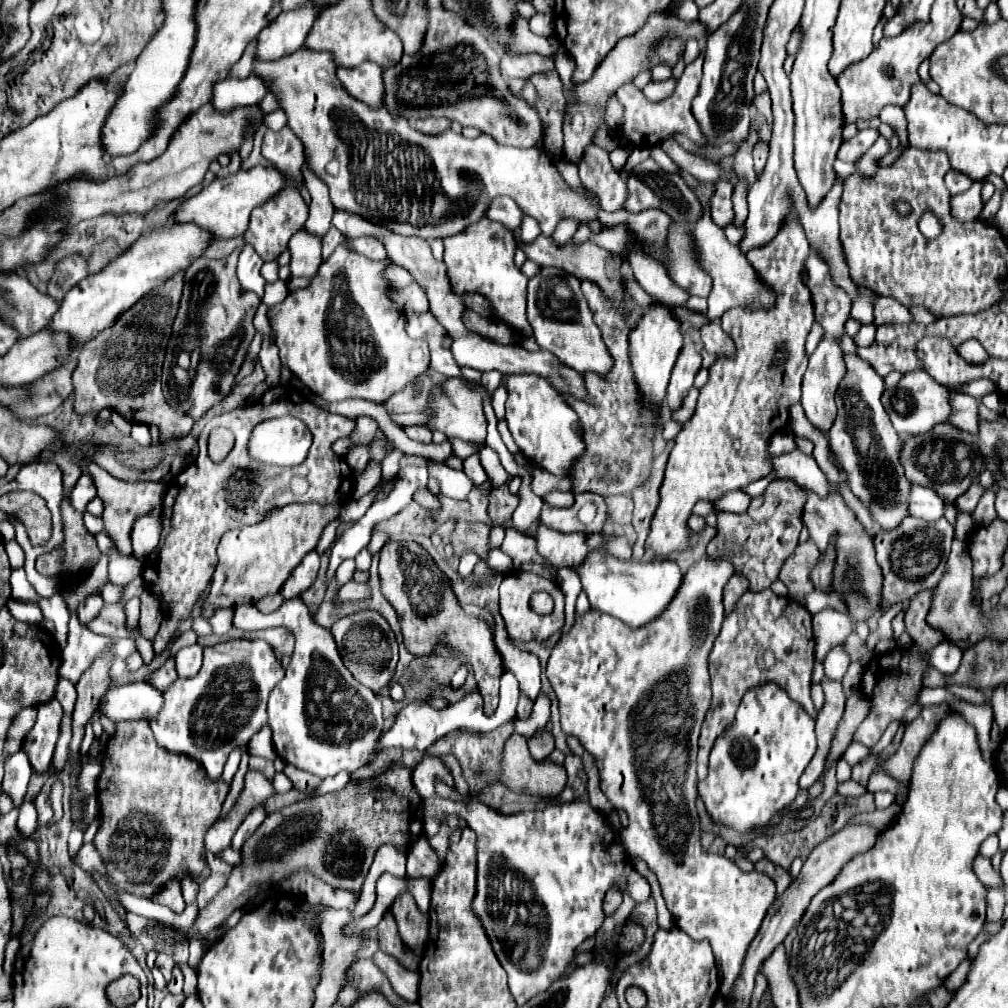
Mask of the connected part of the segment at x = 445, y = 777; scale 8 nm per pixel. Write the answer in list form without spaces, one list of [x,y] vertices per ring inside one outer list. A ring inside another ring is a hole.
[[[422,759],[414,771],[412,771],[412,781],[414,781],[414,787],[418,791],[420,797],[432,797],[434,795],[434,779],[440,777],[446,785],[454,787],[454,779],[452,779],[452,773],[450,769],[440,761],[440,759]]]

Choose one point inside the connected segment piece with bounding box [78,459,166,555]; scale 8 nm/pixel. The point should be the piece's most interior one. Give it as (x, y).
(124, 502)

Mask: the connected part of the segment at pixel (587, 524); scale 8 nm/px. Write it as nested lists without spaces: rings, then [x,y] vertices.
[[[578,493],[576,503],[568,509],[556,509],[544,503],[540,511],[540,523],[562,533],[602,533],[606,519],[606,503],[596,493]]]

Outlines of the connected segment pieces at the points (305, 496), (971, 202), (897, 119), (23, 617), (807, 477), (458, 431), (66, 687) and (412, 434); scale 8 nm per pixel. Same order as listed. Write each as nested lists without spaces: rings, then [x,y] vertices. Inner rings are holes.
[[[286,385],[272,387],[258,399],[258,403],[240,405],[234,411],[222,413],[206,423],[206,427],[198,435],[200,453],[196,461],[172,479],[182,483],[170,485],[162,505],[162,541],[154,555],[156,581],[152,581],[150,591],[160,599],[162,607],[170,611],[172,617],[168,615],[160,625],[160,635],[156,635],[154,639],[156,653],[168,647],[172,635],[176,633],[176,625],[190,617],[194,603],[200,599],[200,593],[208,587],[212,573],[218,565],[216,547],[224,533],[244,523],[254,525],[262,521],[272,509],[280,509],[290,503],[316,501],[320,505],[330,505],[338,501],[346,503],[350,499],[352,473],[346,461],[332,451],[332,445],[336,439],[350,437],[354,429],[356,419],[326,413],[314,407],[298,389],[286,389]],[[280,415],[300,417],[312,429],[312,449],[306,461],[298,467],[254,467],[254,459],[250,459],[246,451],[250,431],[256,427],[256,423]],[[212,427],[228,427],[236,437],[234,449],[220,463],[214,463],[206,451],[208,433]]]
[[[974,181],[972,189],[968,189],[966,193],[960,193],[960,195],[950,199],[950,209],[954,211],[956,219],[972,221],[972,219],[976,219],[980,215],[980,211],[982,211],[980,189],[982,189],[982,183]]]
[[[888,105],[882,109],[880,113],[880,121],[882,123],[888,123],[894,131],[894,135],[900,139],[900,147],[902,149],[908,149],[908,139],[906,139],[906,119],[904,119],[904,113],[900,107],[894,107],[894,105]]]
[[[10,597],[6,607],[14,615],[14,619],[18,619],[22,623],[34,623],[36,625],[36,623],[40,623],[44,619],[38,603],[32,603],[32,601],[18,601],[18,599]]]
[[[798,449],[792,451],[792,453],[786,453],[786,455],[774,457],[772,473],[774,473],[774,479],[790,479],[800,489],[812,491],[818,497],[826,497],[830,493],[838,493],[838,489],[834,489],[828,483],[828,479],[820,471],[818,463],[814,461],[814,457],[812,455],[804,455]]]
[[[448,379],[446,385],[440,391],[434,391],[434,395],[430,397],[430,403],[428,403],[428,409],[432,411],[430,427],[440,429],[448,437],[458,437],[458,439],[468,441],[468,443],[484,445],[484,441],[486,441],[486,417],[482,411],[482,397],[488,397],[488,393],[478,383],[474,383],[474,391],[472,391],[462,381]]]
[[[60,678],[54,697],[62,705],[64,712],[72,715],[77,698],[75,684],[67,679]]]
[[[406,427],[406,435],[410,439],[422,441],[422,443],[430,443],[432,441],[432,435],[430,435],[430,429],[428,427]]]

